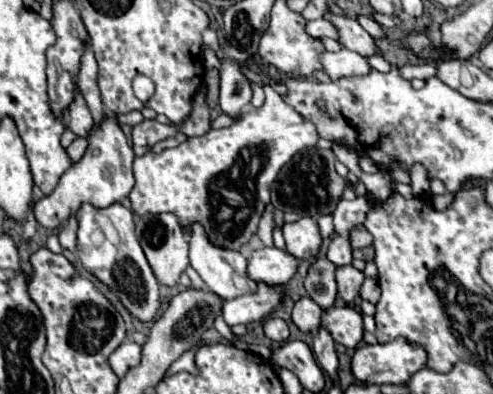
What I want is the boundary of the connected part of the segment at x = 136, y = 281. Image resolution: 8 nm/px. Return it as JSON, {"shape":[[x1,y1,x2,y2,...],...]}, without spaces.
{"shape":[[121,203,107,209,91,209,91,205,83,205,77,219,77,255,83,269,105,283,135,319,153,321,159,311,159,283,155,281,155,275,151,273,145,253,135,237,133,213]]}

